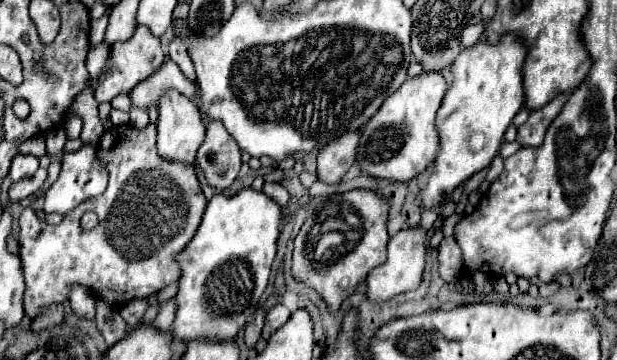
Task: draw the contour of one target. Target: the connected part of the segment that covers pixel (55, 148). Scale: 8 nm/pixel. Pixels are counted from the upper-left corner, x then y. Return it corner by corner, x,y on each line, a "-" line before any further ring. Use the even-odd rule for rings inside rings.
65,129
51,131
51,135
47,135
47,153
49,153
49,155
59,155
59,153
63,151
65,141
67,141

